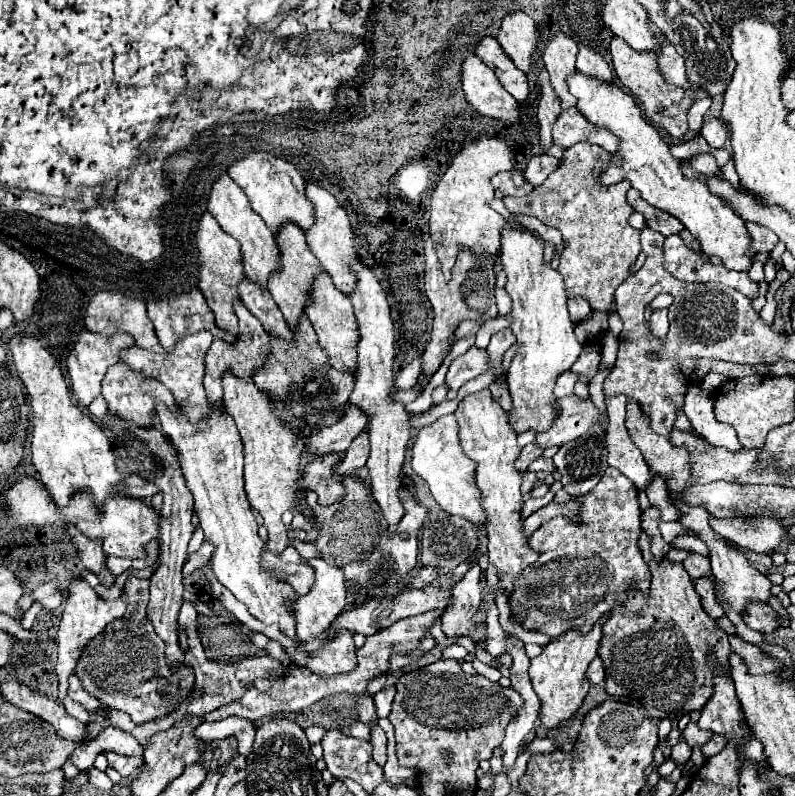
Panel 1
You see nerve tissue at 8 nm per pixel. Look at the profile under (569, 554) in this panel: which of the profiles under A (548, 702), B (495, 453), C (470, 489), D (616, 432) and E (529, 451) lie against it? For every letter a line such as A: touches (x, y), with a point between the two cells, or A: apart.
A: touches (581, 628)
B: touches (525, 567)
C: apart
D: touches (625, 475)
E: apart

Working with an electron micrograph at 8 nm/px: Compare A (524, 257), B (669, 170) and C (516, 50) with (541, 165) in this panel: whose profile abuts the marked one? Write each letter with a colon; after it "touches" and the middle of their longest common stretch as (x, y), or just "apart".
A: apart
B: apart
C: apart

